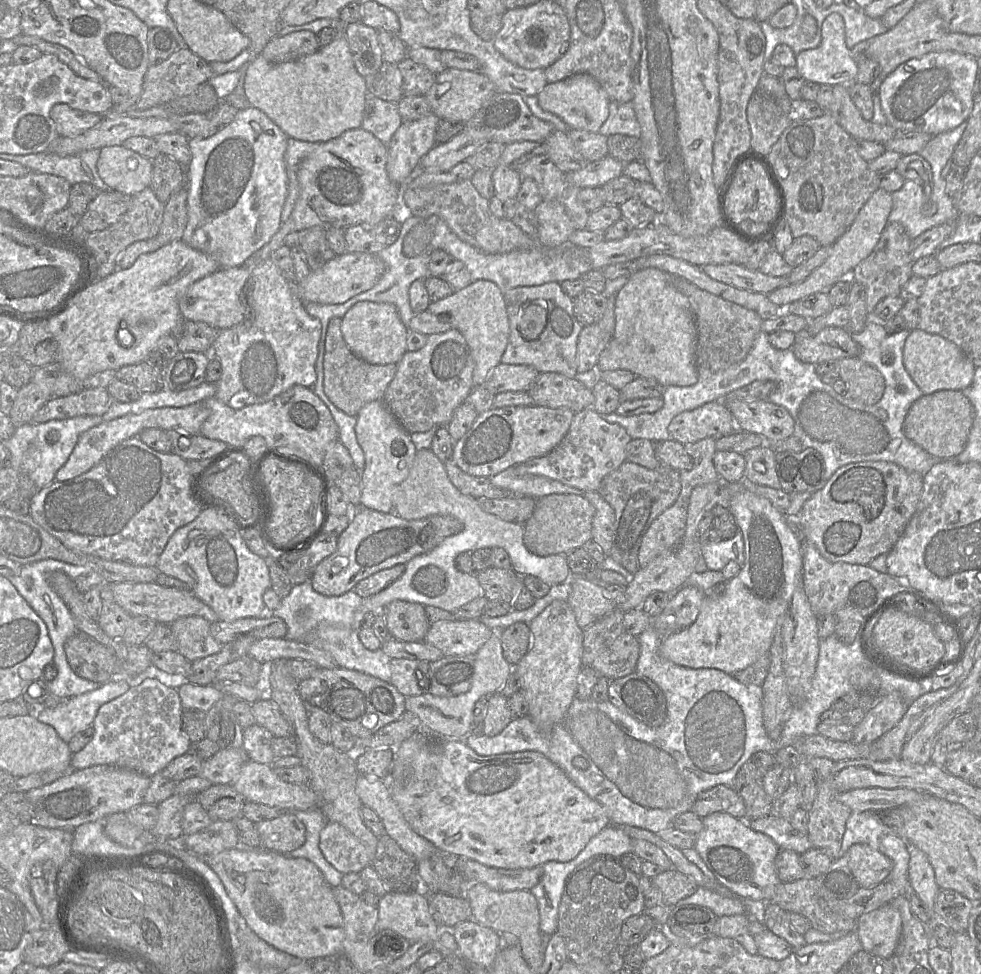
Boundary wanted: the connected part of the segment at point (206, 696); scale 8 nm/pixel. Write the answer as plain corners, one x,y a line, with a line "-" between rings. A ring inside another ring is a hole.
180,679
177,692
182,710
200,710
205,713
224,697
224,694
213,685
195,685
189,682
188,679

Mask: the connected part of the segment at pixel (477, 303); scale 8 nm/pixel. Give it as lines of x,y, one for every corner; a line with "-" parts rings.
476,280
443,299
430,302
427,310
449,322
464,336
474,361
474,387
484,384
492,370
501,363
509,339
509,319
500,288
492,281

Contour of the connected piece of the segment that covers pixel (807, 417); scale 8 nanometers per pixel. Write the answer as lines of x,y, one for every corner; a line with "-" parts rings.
870,315
870,321
868,321
868,323
866,324
866,327
864,328
863,331
861,331
859,333
851,333
852,338
860,347
860,353
859,353
858,358
861,359
863,362
870,364
874,368
876,368
885,379
885,391
884,391
883,397
881,398
881,400
878,403
876,403
874,405
866,405
864,403
853,400
851,398
847,398
847,397
839,395
838,393
835,392
835,390
833,389
833,387
831,385
828,385
828,384
825,384
822,382
821,378
819,377
819,375
816,372
816,365
815,364
804,363
804,362
800,361
795,356
792,349
786,349
786,350
776,349
775,347
773,347
771,345
771,343
769,341
769,333
761,331
757,335
751,351
748,353
748,355
745,357
745,359
743,361
741,361
740,363
732,365
732,366
730,366
724,370
718,371
718,372
711,372
709,370
698,370
699,371
698,381
696,382
696,384
694,384
692,386
688,386
688,387
667,386
667,387
663,388
662,395
661,395
661,397
663,399
663,406
660,410
658,410
654,413
644,413
644,414
640,414
640,415
636,415
636,416
628,416
628,417
621,416
621,415
617,414
616,412
611,413
611,414
600,414
600,416
609,423
615,423
615,424
618,424
621,427
623,427
626,430
626,432
628,433
628,435
630,436
630,438
633,440
635,440
635,439
648,439
652,442
671,440
672,437
668,432
668,426
671,423
672,419
676,415
678,415
679,413
684,412
684,411
693,410
695,408
698,408
699,406
702,406
703,404
705,404
707,402
722,401
732,391
742,388
746,385
749,385
749,384
753,383
754,381
771,381
776,384
776,389
772,394
770,394
768,401
770,401
771,403
774,403
776,405
785,407
794,420
793,436
797,437
801,441
804,448
813,448
813,449
817,450
822,455
824,462
825,462
825,467
826,467
826,471
825,471
826,482
828,482
828,480
834,475
834,473
840,467
845,466
847,464
864,462
864,461
892,462
892,463
895,463
895,464
901,466
902,468
906,469
907,471
917,472
917,473
925,476
925,474
935,464
941,462
942,460
946,460
946,459
940,459
938,457
935,457
935,456
927,453
925,450
923,450
922,448
920,448
919,446
917,446
916,444
911,442
903,433
903,423
904,423
905,417
906,417
910,407
912,406
912,404
916,400
918,400
919,398
921,398
923,396
923,392
920,390
920,388
917,386
917,384
911,378
911,376
906,371
905,366
904,366
904,361
903,361
904,346
905,346
906,339
908,338
908,336
910,334
910,331
911,330
909,330
909,329
904,329
904,330
901,330
901,331
895,332
895,333
887,333
887,329
885,327
884,322
881,322
881,321
875,319
873,315

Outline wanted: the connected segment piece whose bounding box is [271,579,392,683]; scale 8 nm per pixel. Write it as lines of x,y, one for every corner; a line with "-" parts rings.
309,579
303,584
294,585
271,615
286,623
285,639
302,642
329,653
340,668
359,671
390,683
392,658
381,649
368,650
358,636
356,616
363,601
364,599
354,590
340,596
321,595
313,589
311,579

